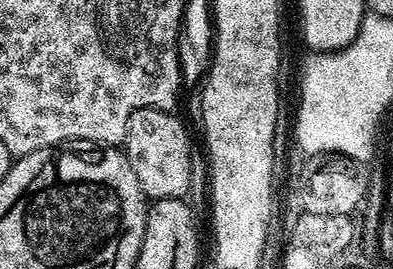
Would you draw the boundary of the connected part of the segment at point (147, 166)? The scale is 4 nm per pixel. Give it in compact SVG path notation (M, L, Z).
M144 108L135 110L129 119L123 151L135 170L135 178L139 178L139 186L150 201L188 197L189 183L193 180L193 160L189 157L189 136L175 117L173 112Z

